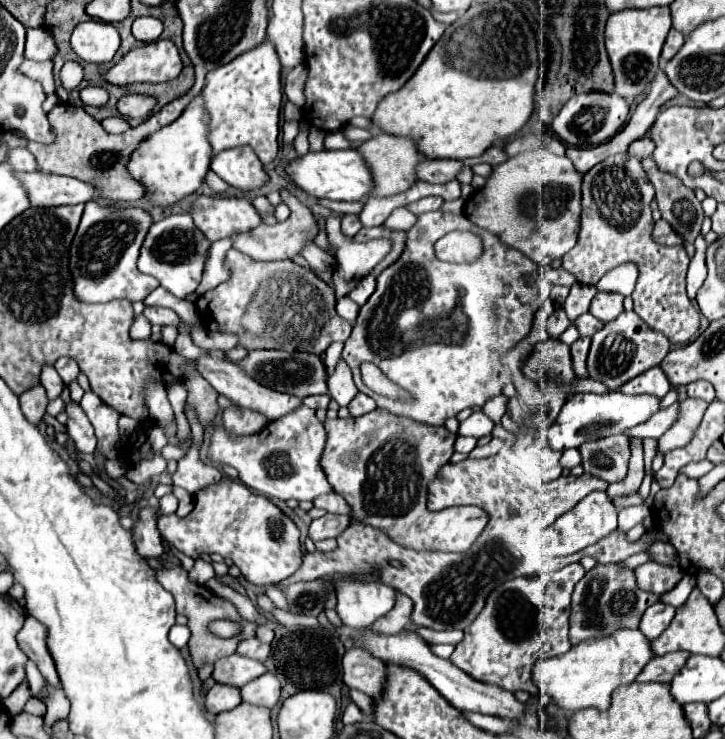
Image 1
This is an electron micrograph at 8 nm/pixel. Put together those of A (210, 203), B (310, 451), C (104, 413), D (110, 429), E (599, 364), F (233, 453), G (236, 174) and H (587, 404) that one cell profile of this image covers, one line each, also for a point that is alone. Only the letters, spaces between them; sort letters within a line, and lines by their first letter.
A
B F
C D
E
G
H

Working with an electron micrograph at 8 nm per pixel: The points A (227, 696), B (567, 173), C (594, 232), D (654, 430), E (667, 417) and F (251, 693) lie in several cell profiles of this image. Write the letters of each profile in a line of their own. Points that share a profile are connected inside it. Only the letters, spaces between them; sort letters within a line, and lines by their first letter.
A
B
C
D E
F

